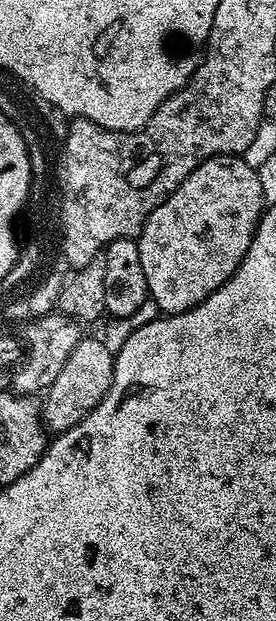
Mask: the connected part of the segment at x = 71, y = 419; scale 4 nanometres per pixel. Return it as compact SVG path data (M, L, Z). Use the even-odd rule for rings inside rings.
M83 336L76 347L72 347L72 353L68 355L68 359L64 359L60 373L44 390L40 401L42 423L51 434L67 433L106 398L114 378L114 359L115 354L110 353L97 336Z

